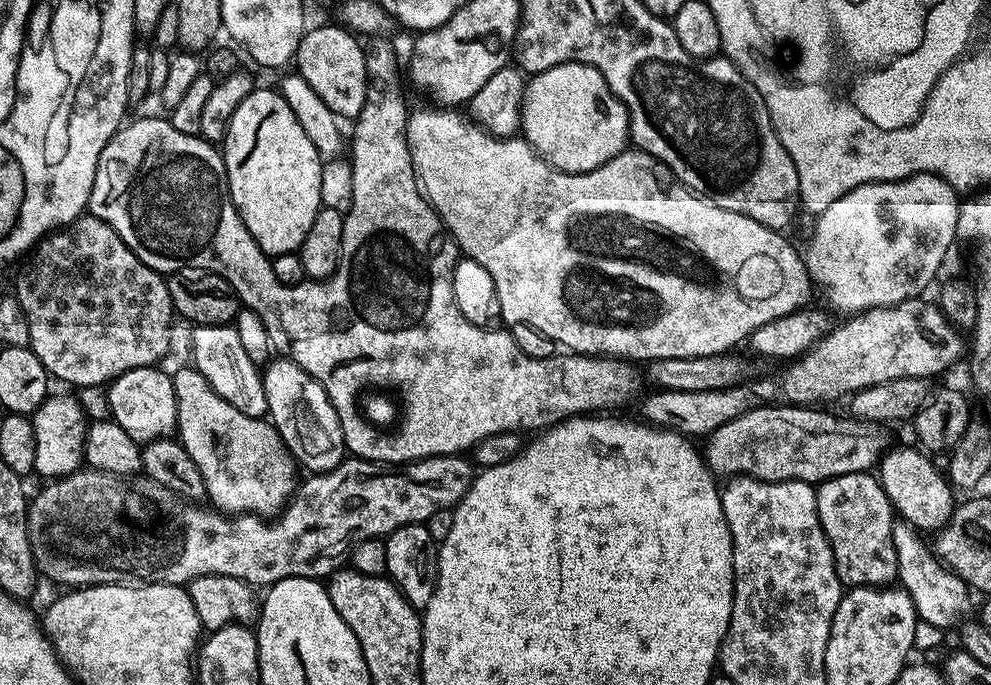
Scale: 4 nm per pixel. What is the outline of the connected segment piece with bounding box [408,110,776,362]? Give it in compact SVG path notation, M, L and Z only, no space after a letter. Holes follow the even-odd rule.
M436 110L440 112L416 112L413 111L408 118L408 149L412 155L412 164L416 168L416 175L419 179L421 189L425 196L430 198L430 203L436 212L443 219L445 229L450 233L456 242L457 249L467 259L478 262L485 270L490 270L490 278L494 278L494 290L498 290L498 302L500 303L501 321L508 324L525 324L528 328L533 328L536 332L541 332L544 336L549 336L552 340L557 340L561 344L561 349L572 354L583 354L585 356L614 356L623 358L629 362L651 362L662 358L698 358L699 356L718 356L729 353L735 344L747 341L758 330L758 326L766 326L766 318L776 310L774 306L758 306L758 304L748 304L752 302L754 294L748 290L748 278L758 282L756 278L756 240L750 238L762 238L762 222L754 222L754 218L746 218L746 214L734 214L734 210L722 210L714 202L705 200L704 197L696 195L695 192L684 187L679 182L672 182L666 186L666 196L662 196L662 224L650 222L650 220L640 220L632 214L624 212L608 212L616 208L618 196L628 196L628 194L662 194L665 185L655 176L658 169L657 160L650 154L646 154L640 148L633 147L618 153L610 162L598 166L593 172L559 172L552 168L542 159L534 149L528 145L528 141L523 138L517 140L495 140L491 136L491 131L485 130L481 125L459 116L456 110ZM662 248L682 248L682 254L706 254L710 262L714 262L722 274L734 276L734 280L722 280L722 288L702 288L700 282L702 278L692 278L692 270L684 270L684 276L676 274L674 270L656 264L656 262L670 262L673 257L662 250ZM640 302L648 302L654 306L664 308L662 320L656 324L656 314L654 318L648 318L648 314L638 314Z

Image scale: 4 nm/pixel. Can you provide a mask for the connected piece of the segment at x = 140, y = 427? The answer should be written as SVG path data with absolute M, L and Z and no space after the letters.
M149 366L146 368L135 368L134 370L126 370L126 374L122 374L118 379L113 380L111 384L107 385L106 392L108 392L108 408L110 411L111 419L115 420L118 426L122 426L122 430L126 430L126 434L130 434L130 438L134 438L136 443L143 446L152 440L159 440L161 438L168 438L177 431L178 425L176 422L176 395L174 394L174 386L172 385L172 377L166 371L163 372L163 367Z

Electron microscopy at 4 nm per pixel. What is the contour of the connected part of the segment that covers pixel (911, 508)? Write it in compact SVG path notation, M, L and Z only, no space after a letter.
M919 447L896 448L885 452L883 460L878 465L878 479L888 495L888 501L898 513L901 521L907 522L917 531L929 534L942 530L956 509L955 491L947 477L937 469L933 459Z

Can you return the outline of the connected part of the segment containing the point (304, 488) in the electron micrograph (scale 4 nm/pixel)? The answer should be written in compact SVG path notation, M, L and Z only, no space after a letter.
M463 455L454 456L431 456L425 460L411 460L409 464L379 464L373 460L357 460L355 458L345 458L340 461L337 468L331 468L329 472L309 475L308 481L301 483L297 487L293 497L288 502L287 508L269 523L267 519L251 514L236 514L229 518L216 510L209 510L204 506L197 506L192 502L185 502L179 496L175 496L166 486L158 486L149 476L137 474L134 476L119 476L113 472L98 472L95 468L85 467L77 470L70 476L61 476L53 479L40 493L31 497L28 505L28 541L32 547L32 559L36 566L36 571L41 577L53 580L56 584L68 584L64 586L87 586L89 584L114 584L121 578L127 578L132 582L143 582L145 584L179 584L187 586L192 583L194 578L203 576L233 576L239 580L247 580L253 586L271 586L277 584L282 578L291 576L311 576L313 578L328 578L337 571L339 556L347 557L352 549L362 540L367 540L373 536L383 537L389 532L398 530L407 524L423 524L431 521L431 516L435 512L440 512L443 508L447 510L455 509L460 503L460 499L468 493L469 486L474 479L474 468L471 463L464 461Z

